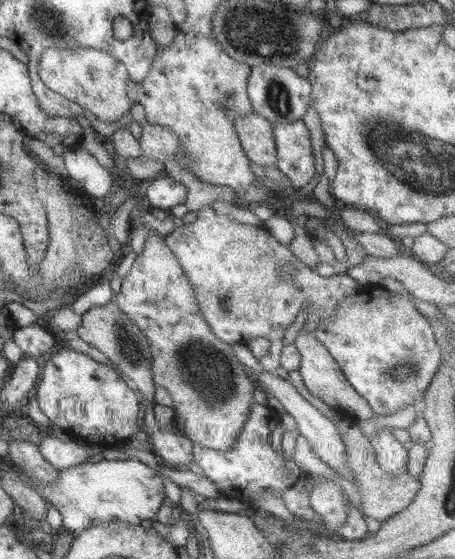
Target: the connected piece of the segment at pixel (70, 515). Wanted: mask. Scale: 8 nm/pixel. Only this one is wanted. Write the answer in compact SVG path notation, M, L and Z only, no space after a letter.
M137 458L98 462L85 461L73 467L57 469L53 483L41 483L39 479L20 475L30 488L43 496L62 514L63 526L75 535L105 522L126 525L140 524L142 520L156 519L164 502L168 502L163 476Z

